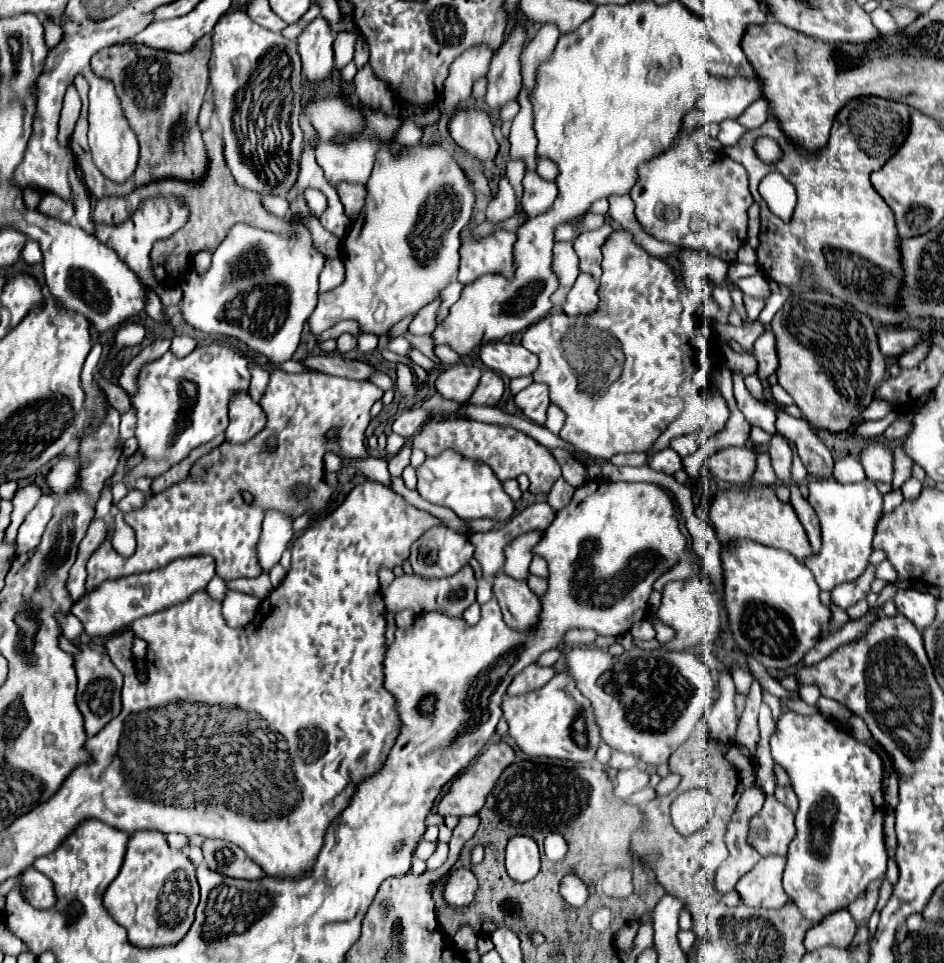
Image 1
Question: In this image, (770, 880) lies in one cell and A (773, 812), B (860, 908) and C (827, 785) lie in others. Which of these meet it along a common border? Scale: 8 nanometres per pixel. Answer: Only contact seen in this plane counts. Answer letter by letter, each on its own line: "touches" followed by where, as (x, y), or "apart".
A: touches (774, 854)
B: apart
C: touches (782, 880)

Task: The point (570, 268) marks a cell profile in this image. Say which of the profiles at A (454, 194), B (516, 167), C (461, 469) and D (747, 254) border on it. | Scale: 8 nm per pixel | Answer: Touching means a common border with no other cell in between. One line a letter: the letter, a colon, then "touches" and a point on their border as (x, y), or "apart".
A: apart
B: apart
C: apart
D: apart

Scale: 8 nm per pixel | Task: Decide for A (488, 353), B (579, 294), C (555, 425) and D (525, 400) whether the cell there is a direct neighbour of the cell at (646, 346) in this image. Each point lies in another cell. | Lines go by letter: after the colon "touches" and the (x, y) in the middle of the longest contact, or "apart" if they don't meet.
A: touches (535, 354)
B: touches (590, 312)
C: touches (564, 416)
D: touches (547, 389)

